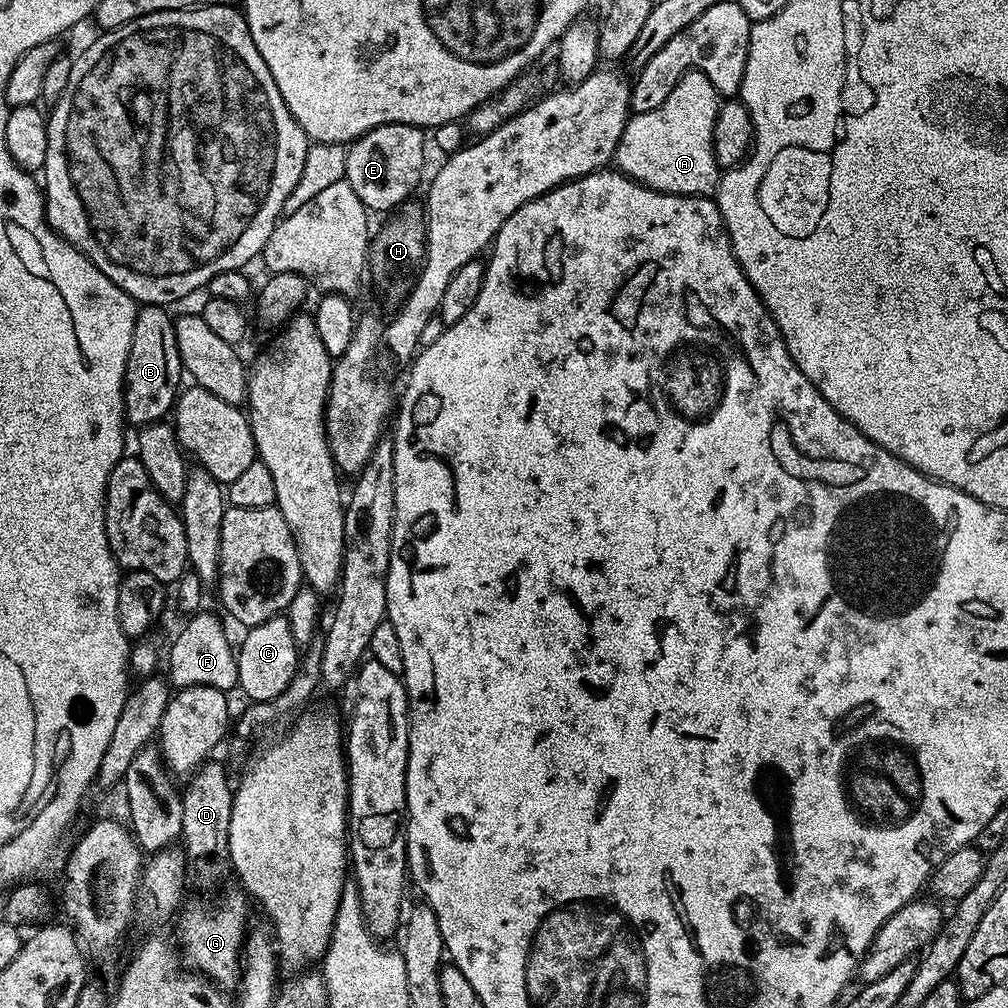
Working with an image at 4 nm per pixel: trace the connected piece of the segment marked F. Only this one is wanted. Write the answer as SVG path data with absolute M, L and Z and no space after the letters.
M207 610L189 615L185 620L188 621L172 640L172 649L166 652L166 676L171 687L179 690L190 686L214 686L218 690L231 693L238 685L237 649L228 641L228 632L224 629L223 622Z

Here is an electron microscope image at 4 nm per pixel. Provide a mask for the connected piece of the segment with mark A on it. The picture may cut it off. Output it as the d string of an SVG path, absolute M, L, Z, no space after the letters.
M696 69L684 72L665 102L654 110L629 117L616 147L614 162L617 169L655 192L674 193L676 196L713 195L722 175L713 150L715 120L721 105L720 93L704 74Z

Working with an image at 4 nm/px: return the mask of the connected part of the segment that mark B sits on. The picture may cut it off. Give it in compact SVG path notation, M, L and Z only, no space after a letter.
M146 304L136 309L134 334L124 371L124 419L129 425L163 421L176 403L180 376L185 375L185 370L178 354L174 316L168 312L171 311L159 304Z

